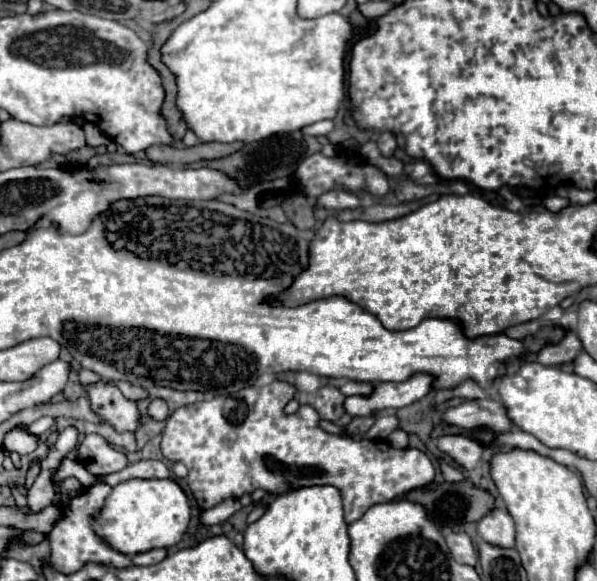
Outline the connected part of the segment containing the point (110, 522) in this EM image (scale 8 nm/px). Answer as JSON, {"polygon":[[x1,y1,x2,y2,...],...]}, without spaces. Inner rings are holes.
{"polygon":[[127,480,113,488,103,510,93,520,93,530,115,550,133,556,153,548,171,548,181,542,191,522,191,506,181,486,167,480]]}

